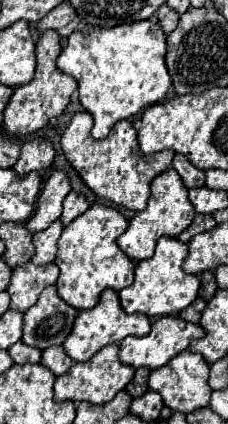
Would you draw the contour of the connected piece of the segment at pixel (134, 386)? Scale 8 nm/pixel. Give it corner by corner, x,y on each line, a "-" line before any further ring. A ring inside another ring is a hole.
145,367
137,369
137,371
135,371
133,381
131,381
125,389
127,389
133,397
141,397
143,393
147,393
147,391
149,391
149,387
147,387
147,377
149,377
149,369
145,369

